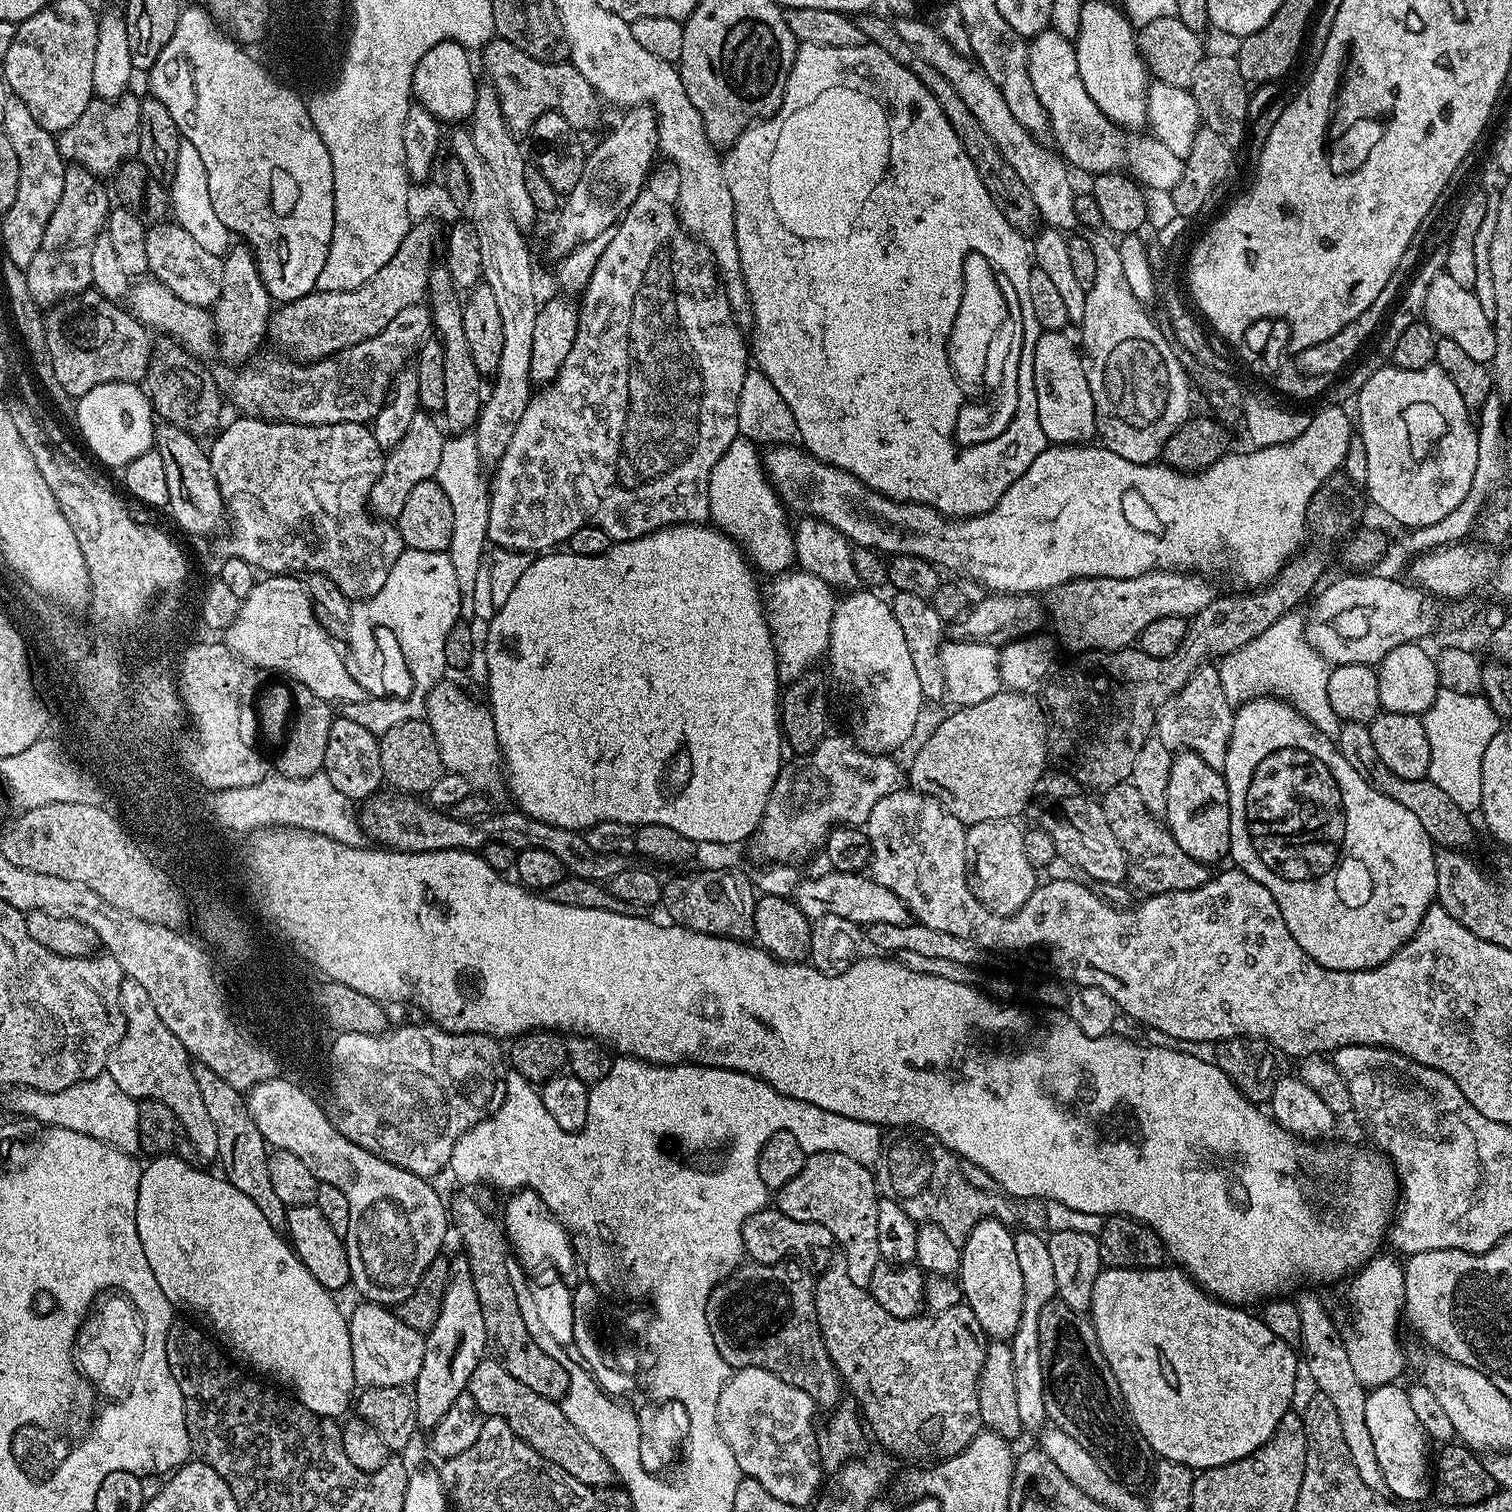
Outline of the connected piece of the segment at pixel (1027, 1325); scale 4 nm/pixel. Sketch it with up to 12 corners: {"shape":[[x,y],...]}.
{"shape":[[1014,1235],[1022,1318],[1012,1335],[1021,1429],[1045,1427],[1038,1314],[1057,1299],[1050,1246]]}

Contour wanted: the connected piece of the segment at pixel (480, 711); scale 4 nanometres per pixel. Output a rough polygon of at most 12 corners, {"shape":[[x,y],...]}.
{"shape":[[451,679],[426,719],[445,769],[477,793],[506,784],[491,711]]}

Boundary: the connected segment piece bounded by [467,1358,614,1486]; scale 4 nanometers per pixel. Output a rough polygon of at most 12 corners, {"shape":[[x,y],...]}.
{"shape":[[495,1358],[468,1393],[578,1482],[613,1483],[559,1403],[522,1386]]}

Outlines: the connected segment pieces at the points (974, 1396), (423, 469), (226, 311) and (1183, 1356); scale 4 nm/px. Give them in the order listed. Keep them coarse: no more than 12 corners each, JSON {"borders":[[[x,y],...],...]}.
{"borders":[[[815,1277],[816,1321],[877,1445],[982,1430],[986,1337],[961,1302],[908,1320]],[[423,410],[385,455],[370,493],[395,521],[418,482],[435,477],[446,436]],[[247,244],[222,259],[218,356],[247,362],[274,301]],[[1179,1267],[1090,1319],[1137,1430],[1193,1470],[1293,1407],[1293,1345]]]}

